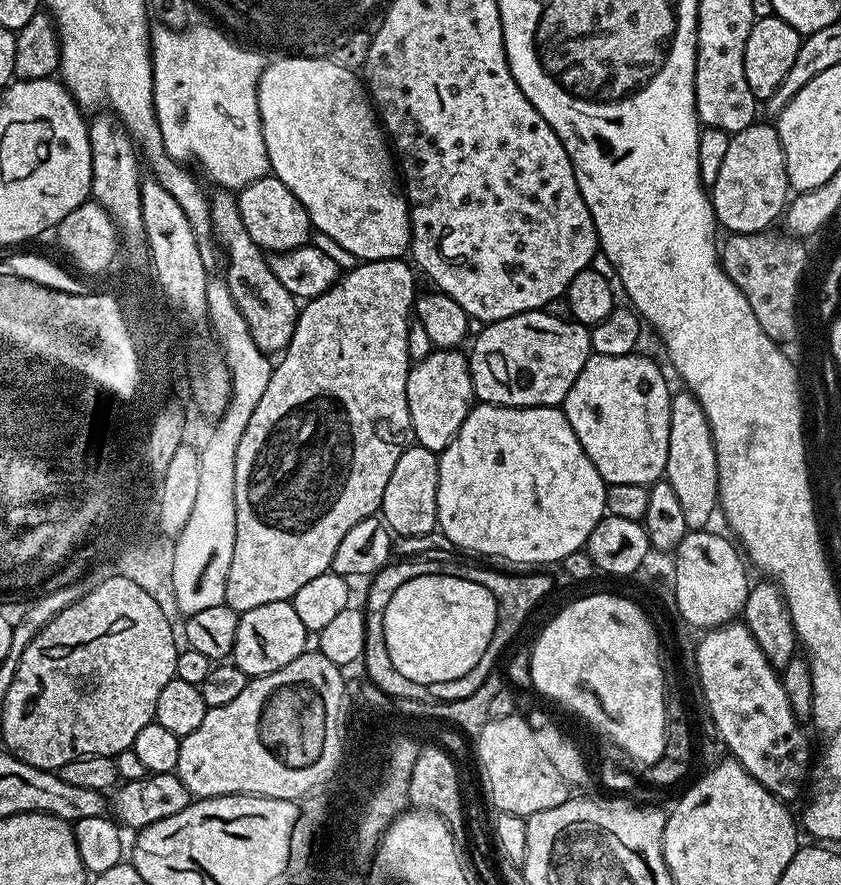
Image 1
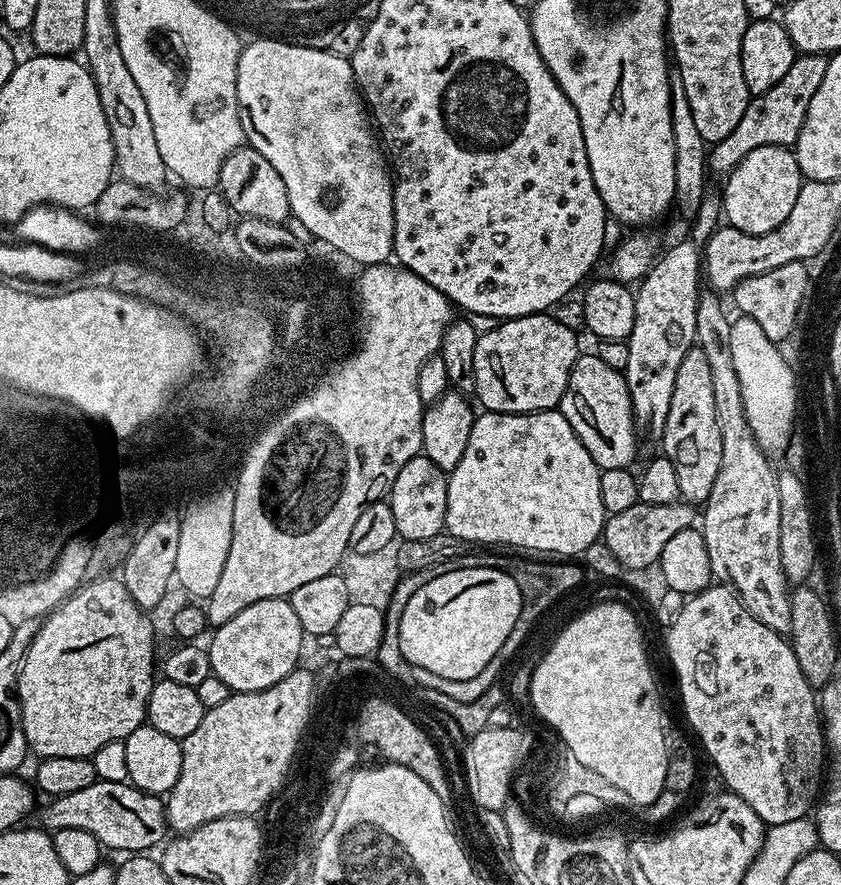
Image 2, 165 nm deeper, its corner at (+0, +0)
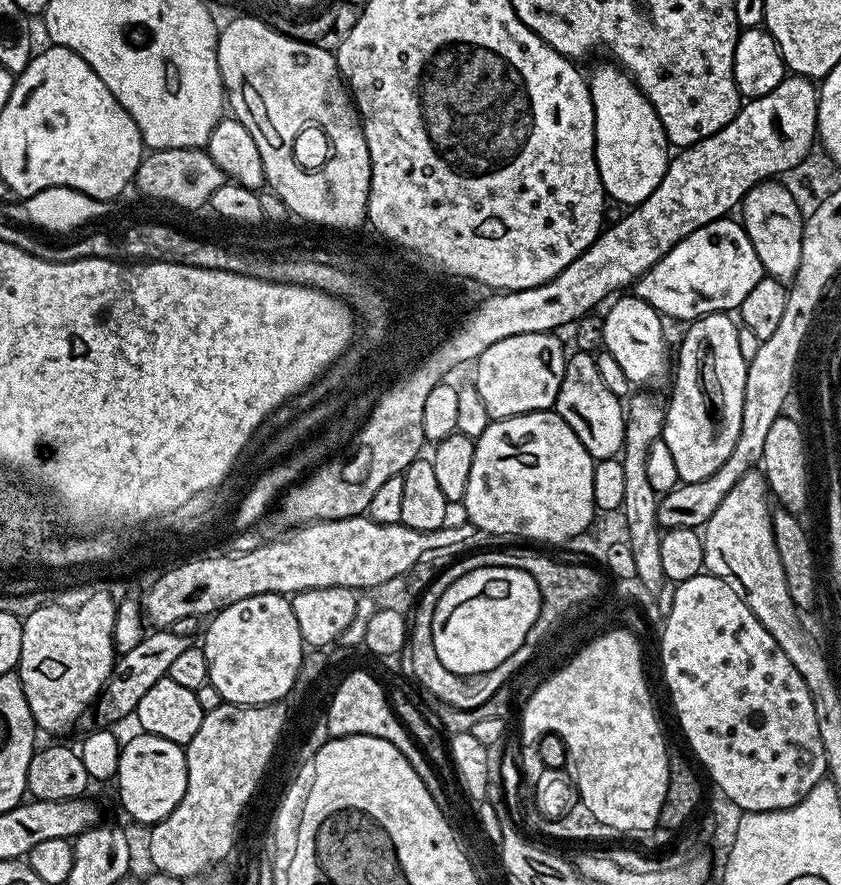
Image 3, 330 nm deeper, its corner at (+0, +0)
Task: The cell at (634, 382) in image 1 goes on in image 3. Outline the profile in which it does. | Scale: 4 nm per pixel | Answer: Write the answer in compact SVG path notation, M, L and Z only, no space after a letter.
M573 351L565 359L562 386L558 390L554 411L564 419L566 426L570 426L570 430L574 430L574 434L578 434L578 442L586 446L593 461L610 460L621 455L626 408L621 397L610 394L602 382L593 353Z

